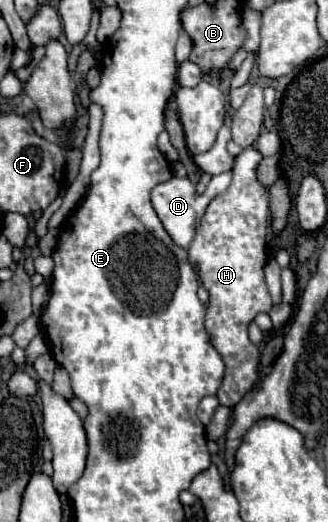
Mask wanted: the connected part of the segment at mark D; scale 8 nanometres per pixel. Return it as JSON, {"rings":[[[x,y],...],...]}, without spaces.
{"rings":[[[224,172],[224,174],[218,174],[210,180],[210,184],[206,186],[204,194],[196,194],[196,186],[188,180],[188,178],[176,178],[172,176],[172,180],[168,182],[162,182],[158,184],[154,190],[152,190],[152,206],[160,218],[160,222],[164,224],[164,230],[170,234],[170,238],[184,250],[188,250],[192,238],[194,238],[194,232],[210,204],[210,200],[218,194],[222,194],[228,186],[230,186],[230,180],[232,180],[232,174],[230,172]]]}

